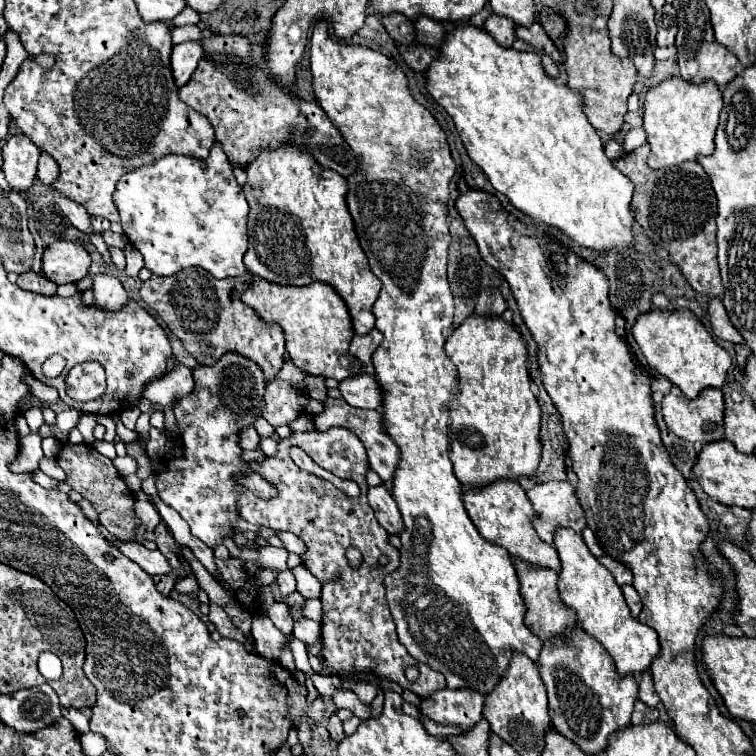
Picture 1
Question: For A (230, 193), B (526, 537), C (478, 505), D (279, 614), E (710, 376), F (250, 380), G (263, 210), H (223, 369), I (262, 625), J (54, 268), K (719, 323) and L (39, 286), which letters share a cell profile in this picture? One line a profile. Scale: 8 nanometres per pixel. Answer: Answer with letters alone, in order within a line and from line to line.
A
B C
D
E
F H
G
I
J
K
L

